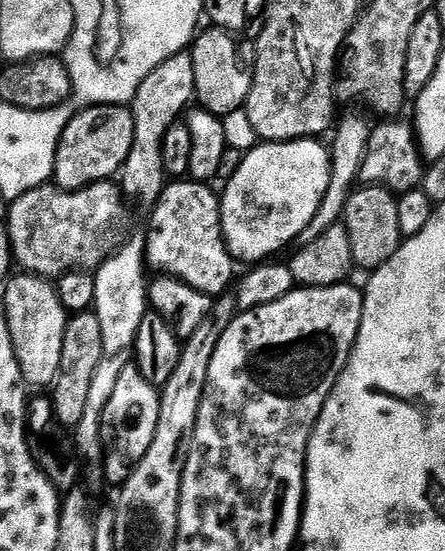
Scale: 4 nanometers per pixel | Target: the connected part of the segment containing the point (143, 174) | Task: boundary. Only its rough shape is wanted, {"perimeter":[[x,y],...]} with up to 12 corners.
{"perimeter":[[190,56],[157,67],[132,104],[122,191],[150,209],[168,183],[164,139],[195,99]]}

